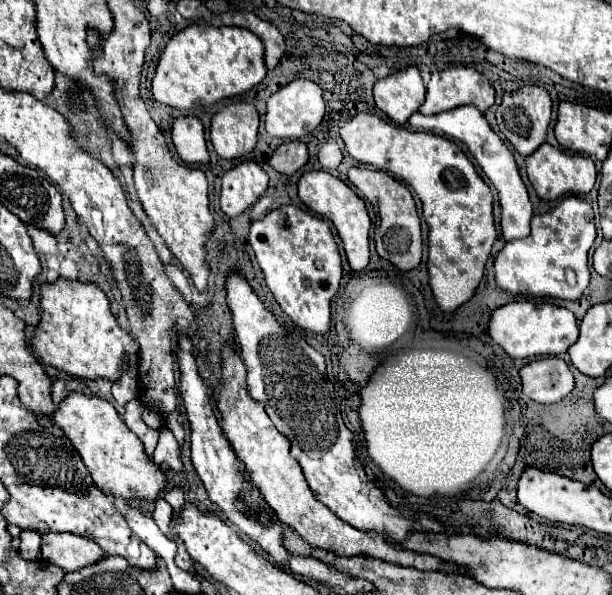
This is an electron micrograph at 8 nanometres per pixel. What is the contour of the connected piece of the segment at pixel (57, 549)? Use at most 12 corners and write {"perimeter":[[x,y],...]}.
{"perimeter":[[43,534],[45,562],[65,572],[105,558],[95,542],[77,534]]}

